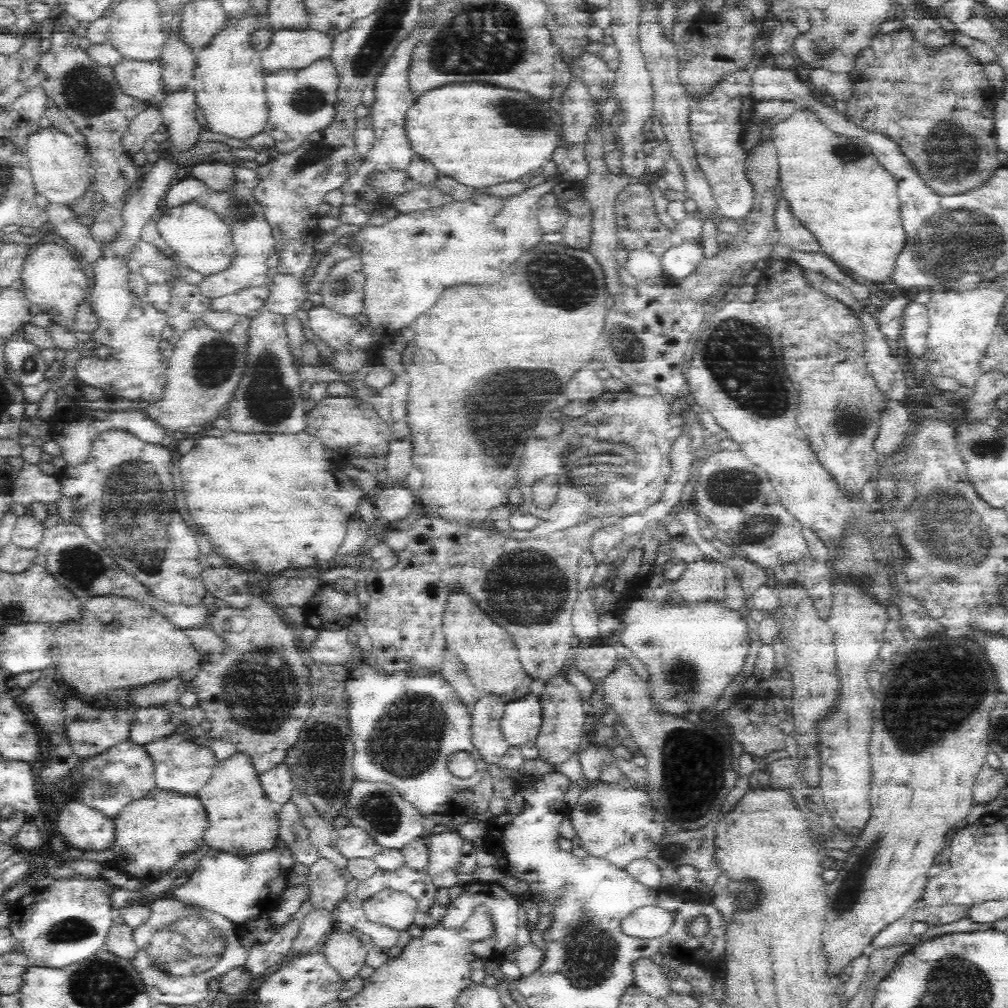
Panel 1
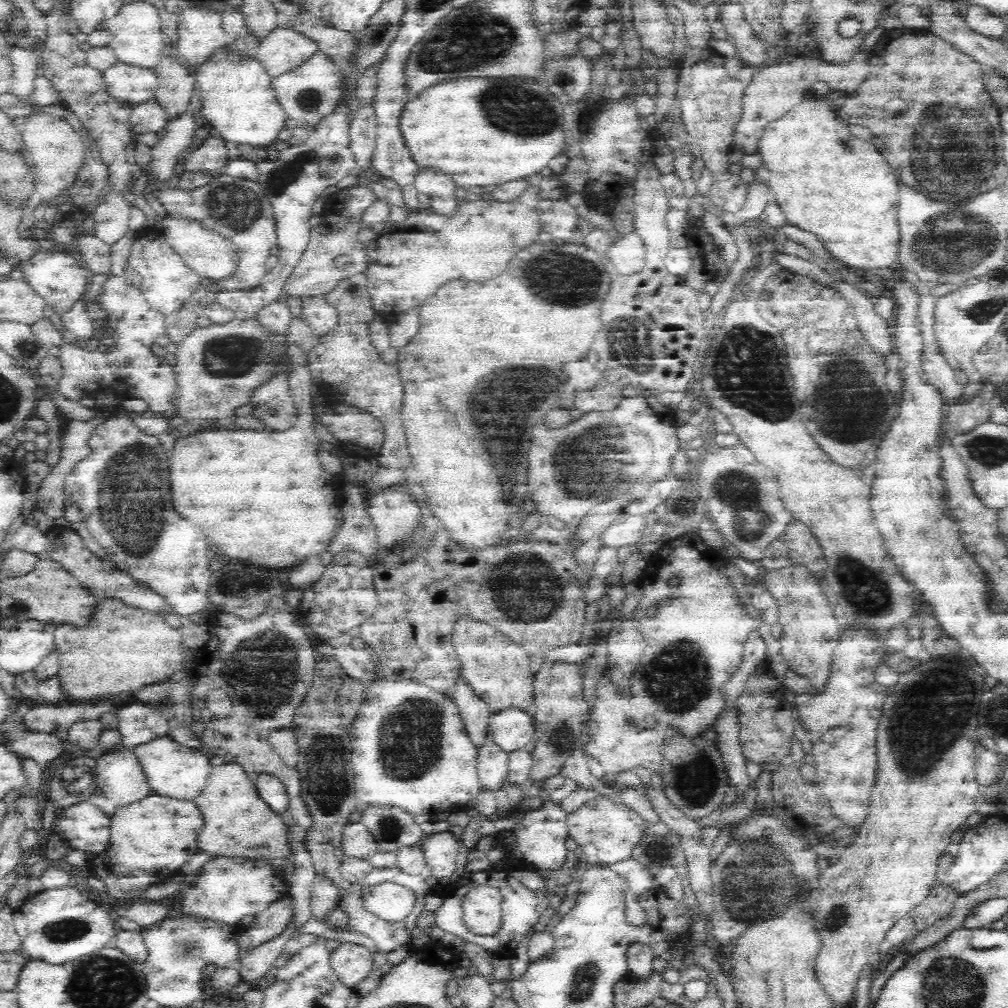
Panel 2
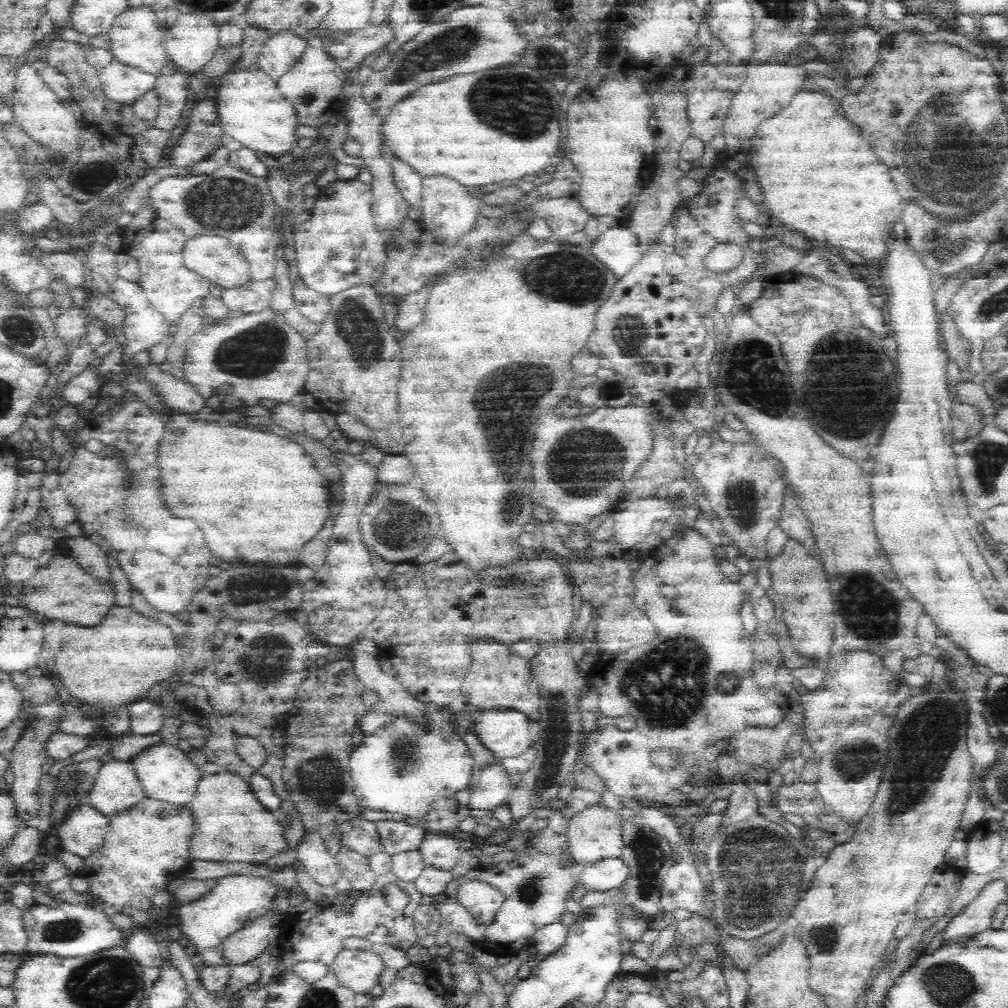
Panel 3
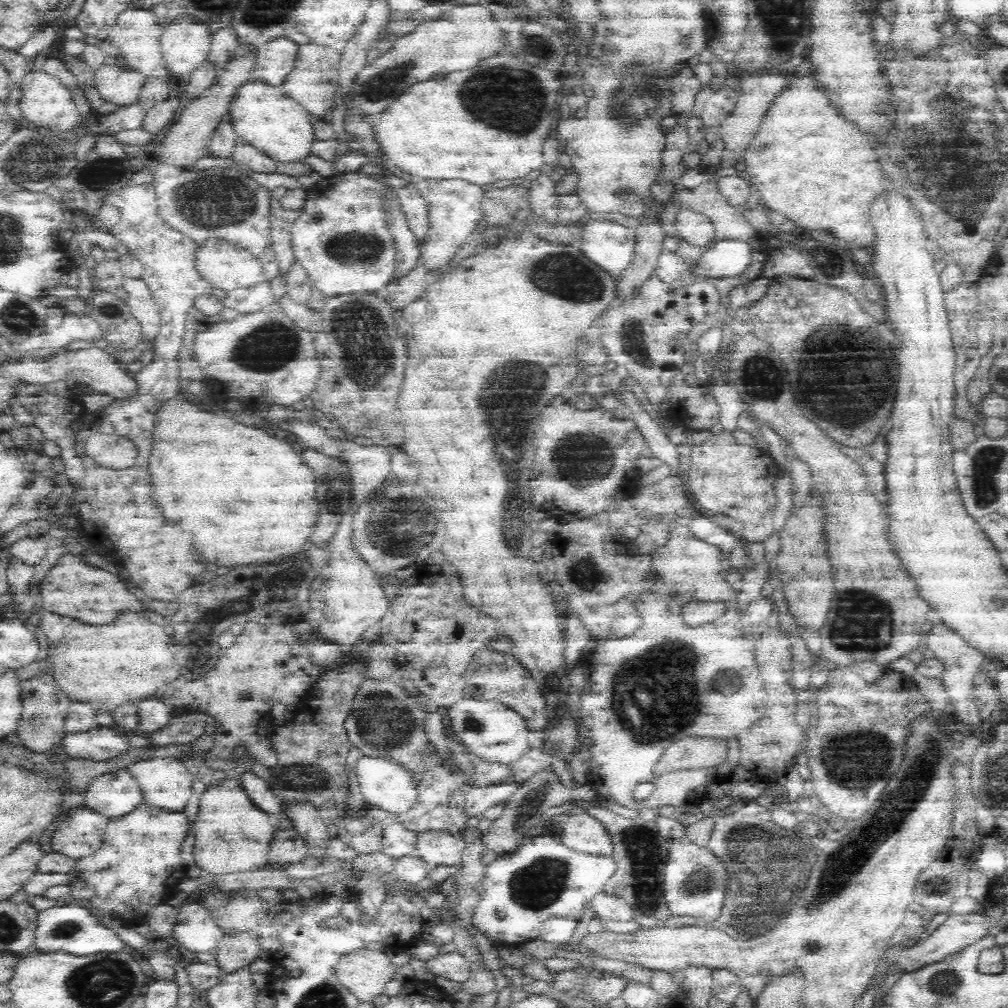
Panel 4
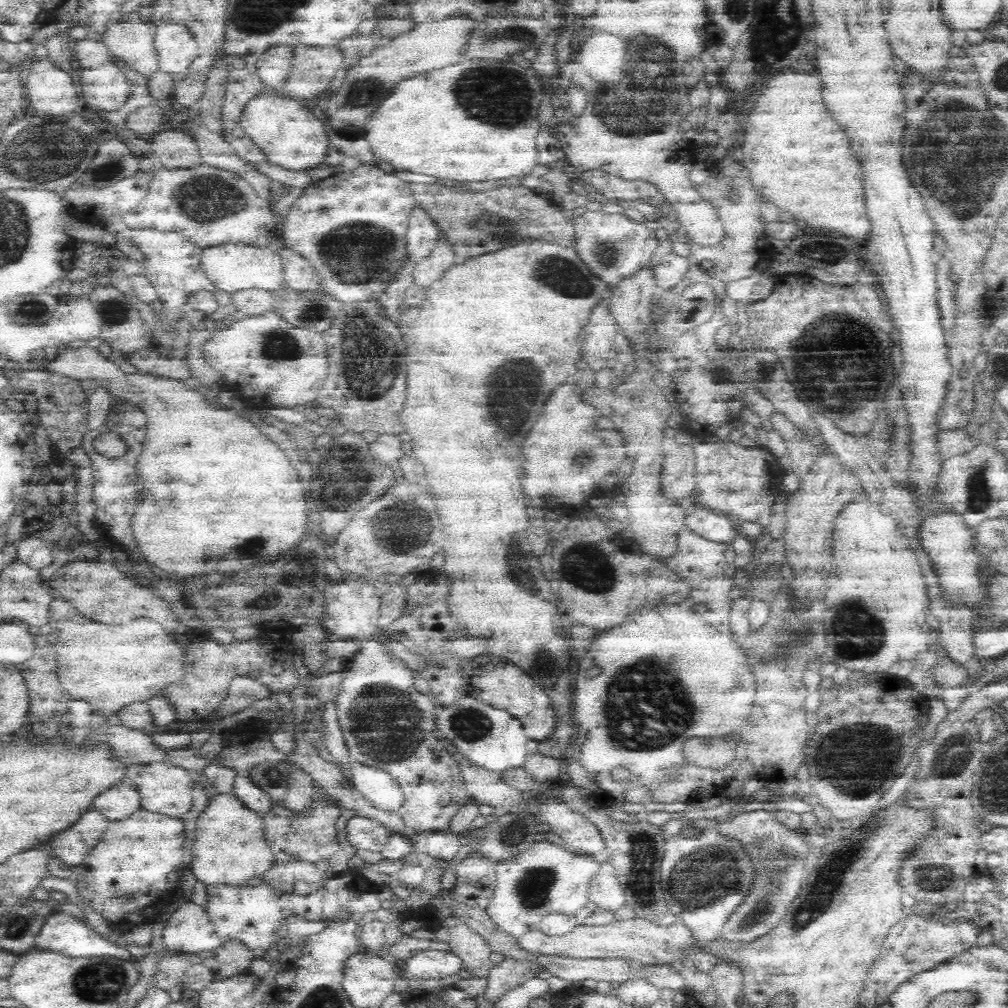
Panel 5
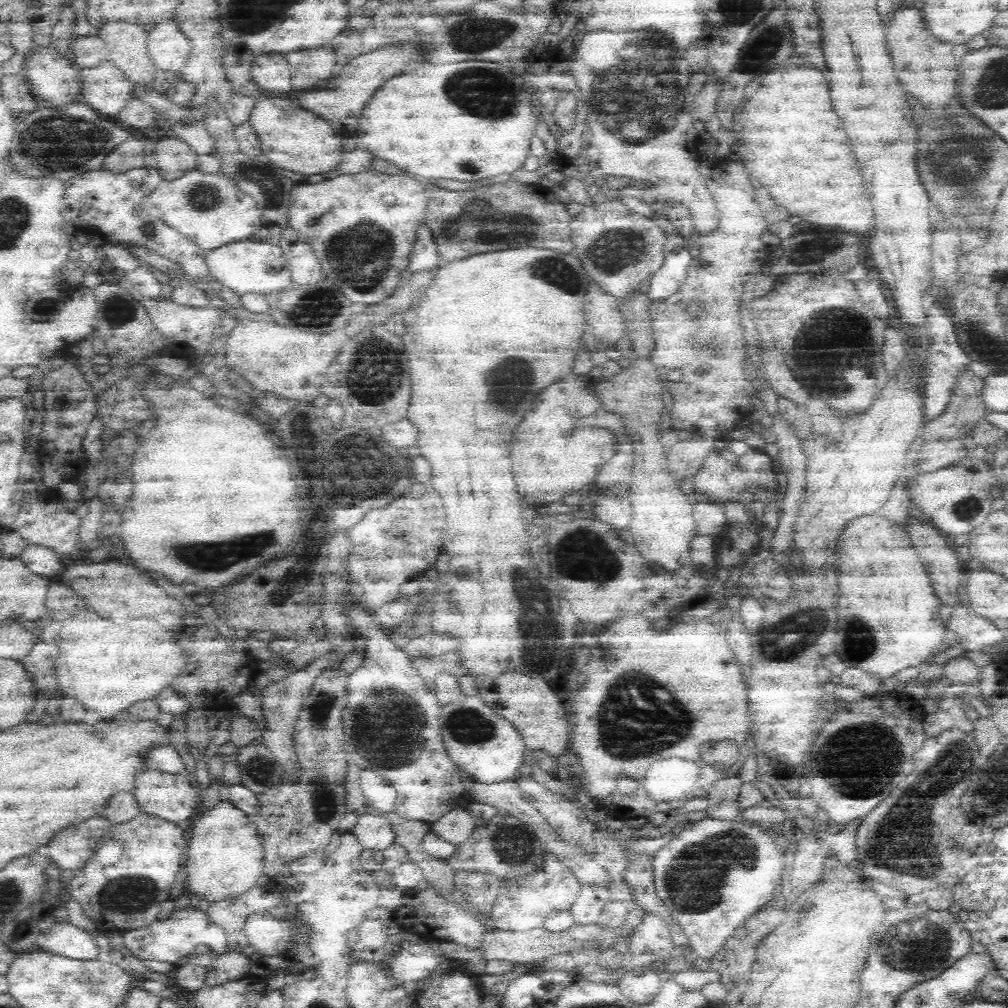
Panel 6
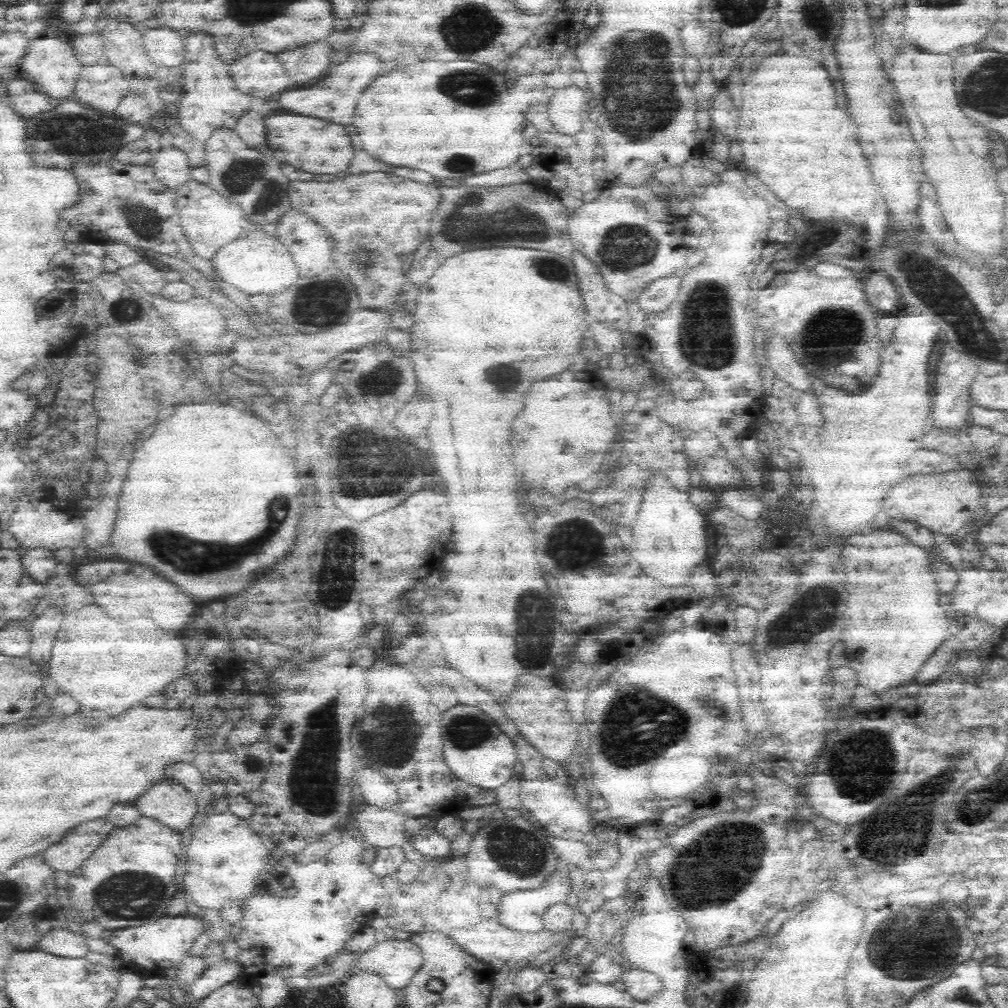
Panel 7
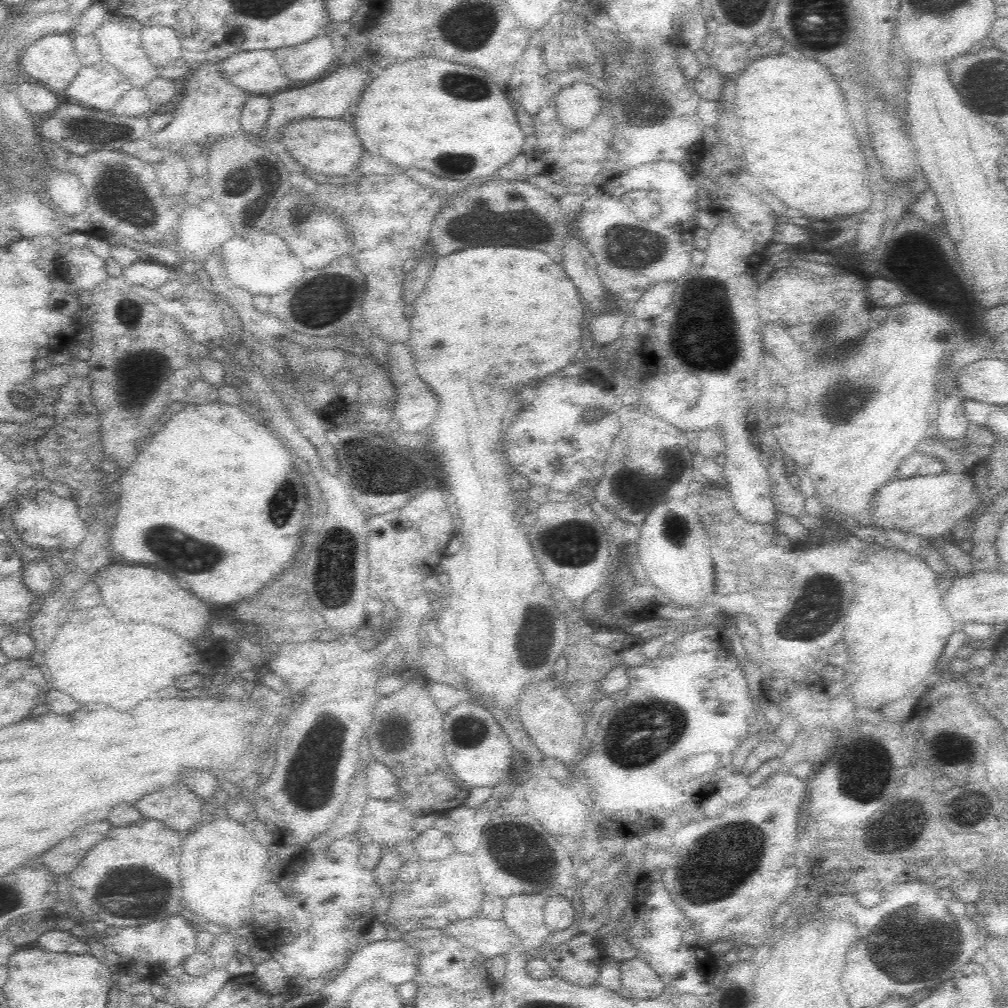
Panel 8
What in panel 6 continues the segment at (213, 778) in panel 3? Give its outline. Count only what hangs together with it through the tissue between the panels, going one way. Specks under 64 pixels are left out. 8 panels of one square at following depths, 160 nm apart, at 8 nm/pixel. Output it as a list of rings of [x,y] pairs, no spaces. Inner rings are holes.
[[[213,799],[210,806],[203,806],[202,810],[206,810],[206,814],[196,815],[202,816],[202,818],[196,822],[196,826],[192,830],[188,862],[186,862],[186,868],[184,868],[186,870],[188,890],[192,894],[196,894],[199,899],[211,903],[247,893],[251,888],[264,881],[263,843],[254,823],[251,821],[250,816],[236,809],[236,806],[233,806],[230,802]]]

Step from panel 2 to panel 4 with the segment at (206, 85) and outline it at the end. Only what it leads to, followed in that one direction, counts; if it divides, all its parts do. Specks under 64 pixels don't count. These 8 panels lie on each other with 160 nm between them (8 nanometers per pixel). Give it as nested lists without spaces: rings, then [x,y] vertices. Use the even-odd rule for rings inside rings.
[[[251,79],[236,92],[229,109],[234,131],[246,143],[276,162],[302,162],[312,154],[315,123],[308,111],[285,94],[281,86]]]

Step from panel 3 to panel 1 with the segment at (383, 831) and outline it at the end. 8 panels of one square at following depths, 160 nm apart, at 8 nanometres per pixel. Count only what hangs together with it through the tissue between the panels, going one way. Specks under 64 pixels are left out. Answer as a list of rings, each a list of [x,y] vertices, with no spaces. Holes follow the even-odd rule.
[[[355,780],[342,816],[348,818],[350,825],[367,831],[382,848],[401,850],[407,844],[422,838],[425,832],[420,812],[398,797],[391,786],[380,782]]]

